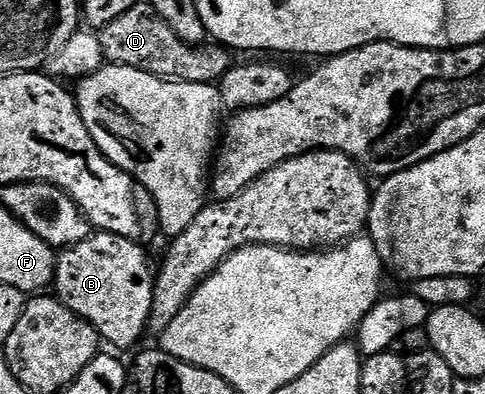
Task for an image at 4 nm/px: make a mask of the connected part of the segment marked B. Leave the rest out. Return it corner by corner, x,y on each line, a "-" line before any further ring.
96,232
77,246
61,249
56,264
56,281
54,283
55,297
63,302
80,318
85,318
90,325
100,333
101,339
108,342
117,351
128,350
131,346
141,345
140,337
148,330
148,321
152,318
152,305
154,304
154,288
156,287
156,274
152,262
143,245
131,242
117,234

